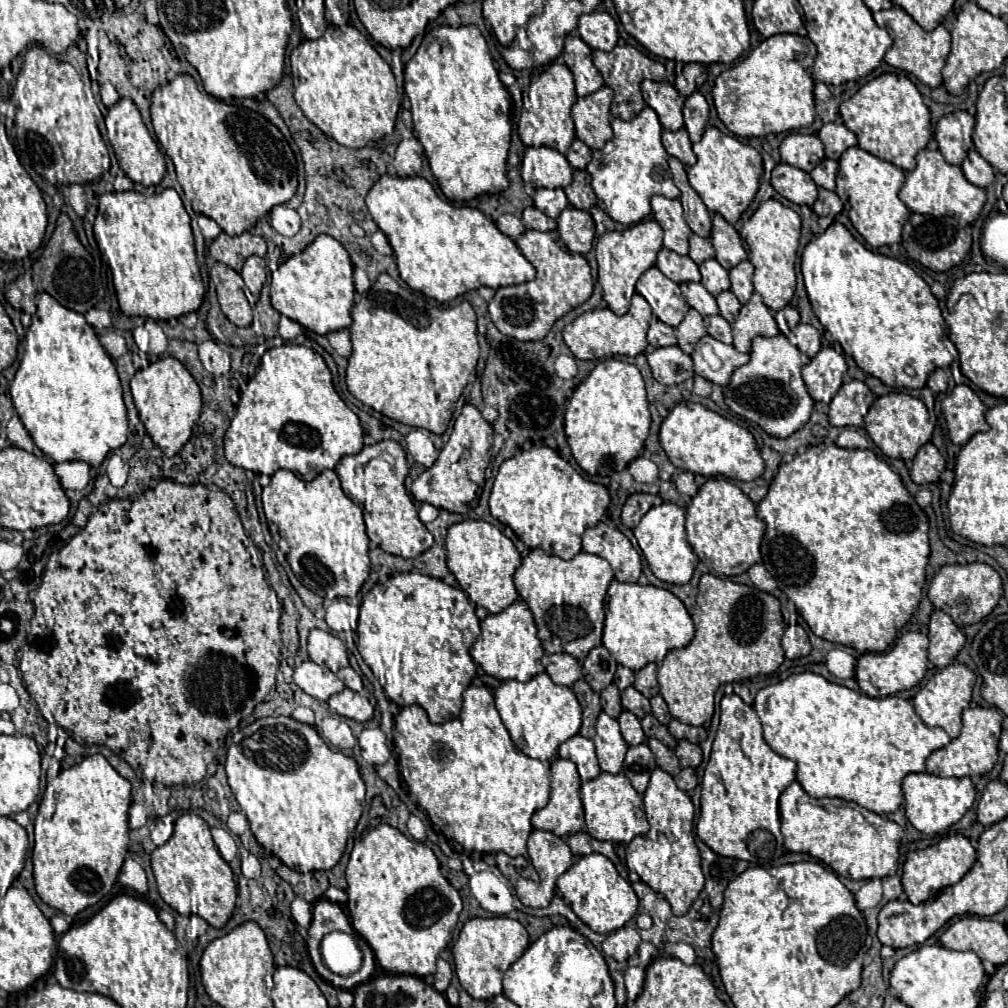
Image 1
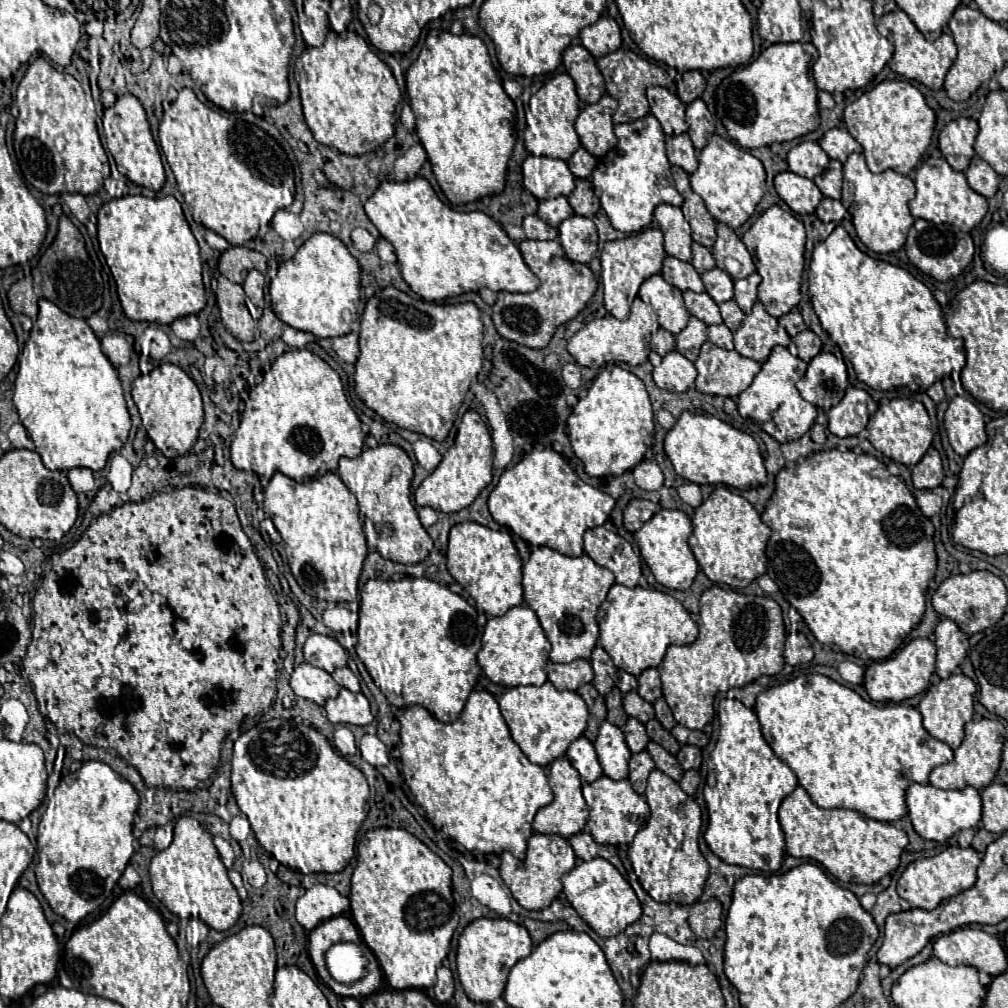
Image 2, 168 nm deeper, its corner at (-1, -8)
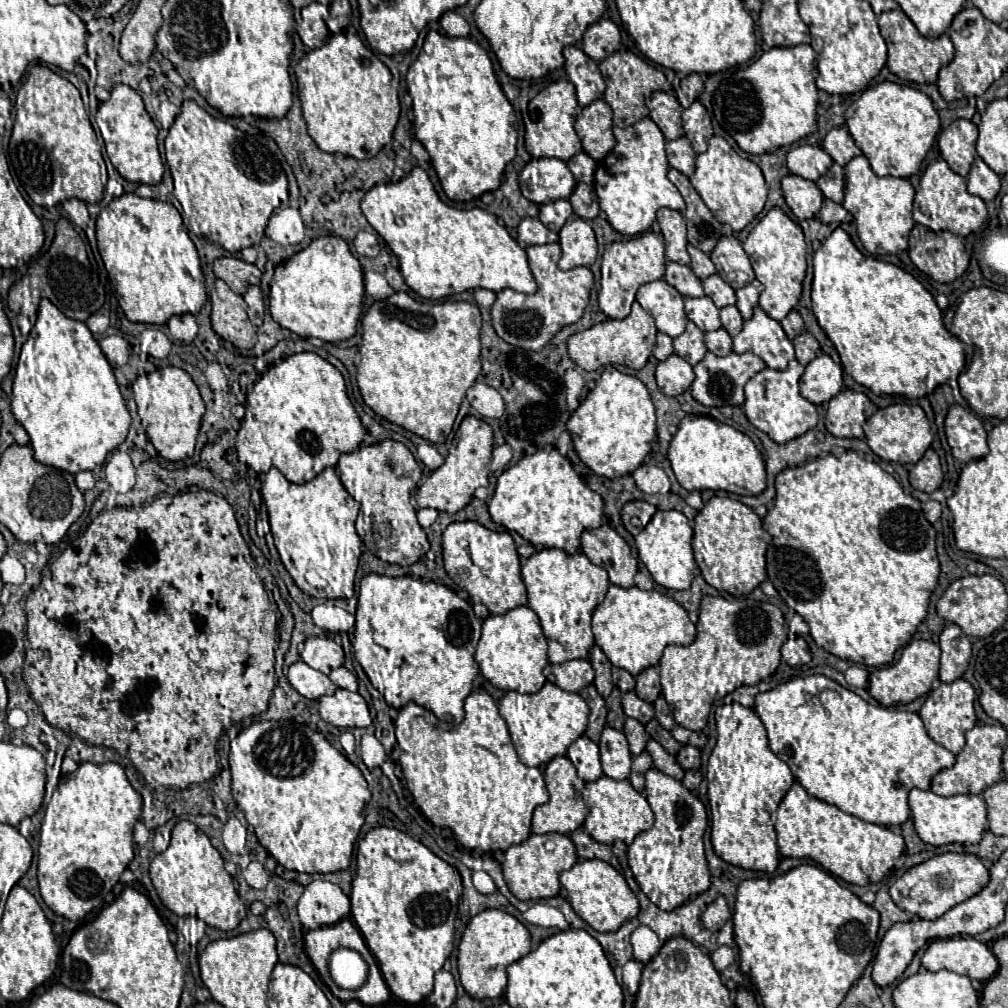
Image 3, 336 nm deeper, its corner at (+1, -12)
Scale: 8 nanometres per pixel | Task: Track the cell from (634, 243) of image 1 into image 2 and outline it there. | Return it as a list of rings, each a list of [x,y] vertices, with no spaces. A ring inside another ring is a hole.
[[[646,228],[624,240],[614,240],[614,242],[604,244],[604,248],[600,252],[600,281],[604,288],[604,306],[614,318],[626,320],[630,316],[630,306],[632,306],[634,296],[638,294],[640,284],[646,278],[660,274],[664,258],[666,258],[664,236],[658,228]]]

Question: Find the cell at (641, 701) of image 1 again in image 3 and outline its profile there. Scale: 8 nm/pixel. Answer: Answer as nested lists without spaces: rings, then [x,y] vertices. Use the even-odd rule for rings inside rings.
[[[626,692],[622,696],[622,708],[628,718],[640,720],[642,724],[648,724],[654,718],[654,706],[646,700],[640,700],[636,692]]]

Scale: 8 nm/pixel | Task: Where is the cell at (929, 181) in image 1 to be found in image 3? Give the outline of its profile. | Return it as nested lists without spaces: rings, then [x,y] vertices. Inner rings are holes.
[[[936,160],[928,164],[920,178],[920,188],[914,198],[914,220],[934,232],[948,230],[956,236],[968,236],[988,220],[988,210],[982,198],[966,190],[966,178],[954,174],[944,160]]]

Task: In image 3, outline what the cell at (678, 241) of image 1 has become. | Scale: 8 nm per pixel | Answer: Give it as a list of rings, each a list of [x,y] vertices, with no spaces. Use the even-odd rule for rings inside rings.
[[[670,208],[658,210],[658,224],[666,238],[666,258],[680,264],[690,264],[690,256],[686,252],[686,220],[680,212]]]

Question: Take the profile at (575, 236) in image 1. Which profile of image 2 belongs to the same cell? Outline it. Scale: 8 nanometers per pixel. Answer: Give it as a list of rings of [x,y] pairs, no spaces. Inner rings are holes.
[[[572,214],[558,226],[558,232],[560,232],[560,244],[568,260],[588,264],[594,258],[598,250],[598,234],[590,218]]]

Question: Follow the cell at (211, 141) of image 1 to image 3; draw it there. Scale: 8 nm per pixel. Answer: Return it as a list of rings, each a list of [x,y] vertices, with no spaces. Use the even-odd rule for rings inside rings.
[[[186,100],[182,104],[182,112],[176,116],[176,122],[172,124],[164,144],[166,165],[173,179],[173,195],[180,202],[182,214],[190,222],[190,226],[194,226],[198,234],[212,240],[214,244],[224,246],[232,254],[248,246],[256,246],[264,236],[264,228],[274,208],[282,206],[284,200],[288,200],[288,180],[272,152],[256,138],[244,134],[224,120],[210,116],[194,100]]]

